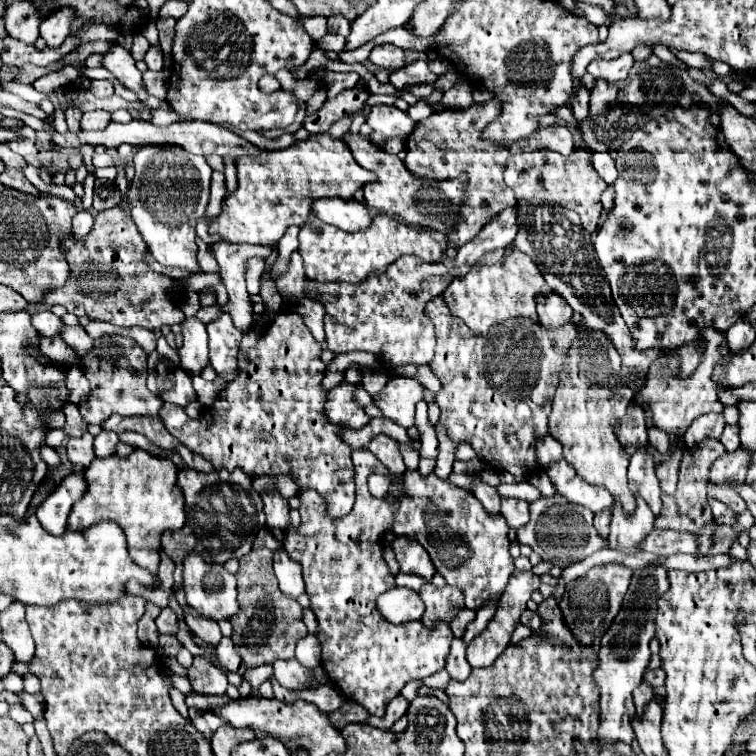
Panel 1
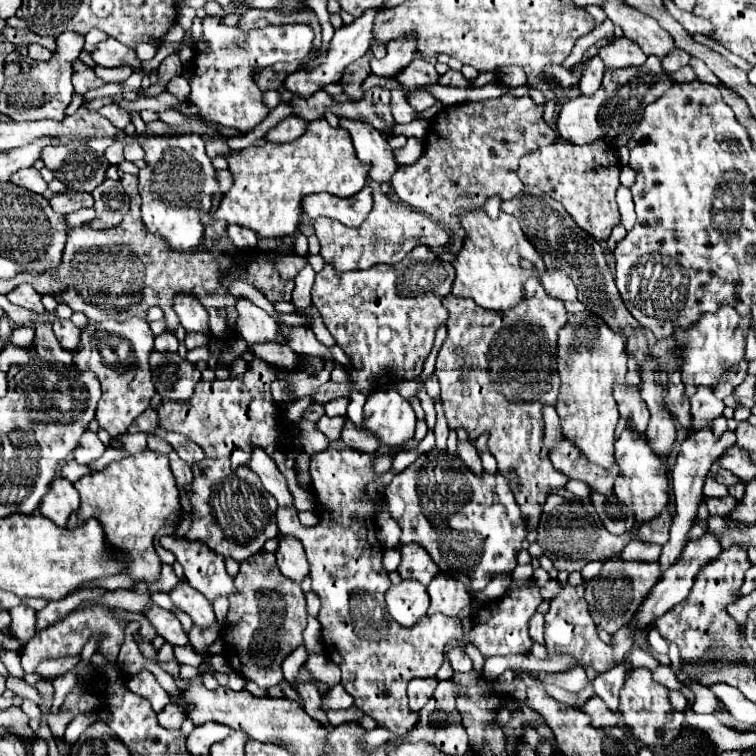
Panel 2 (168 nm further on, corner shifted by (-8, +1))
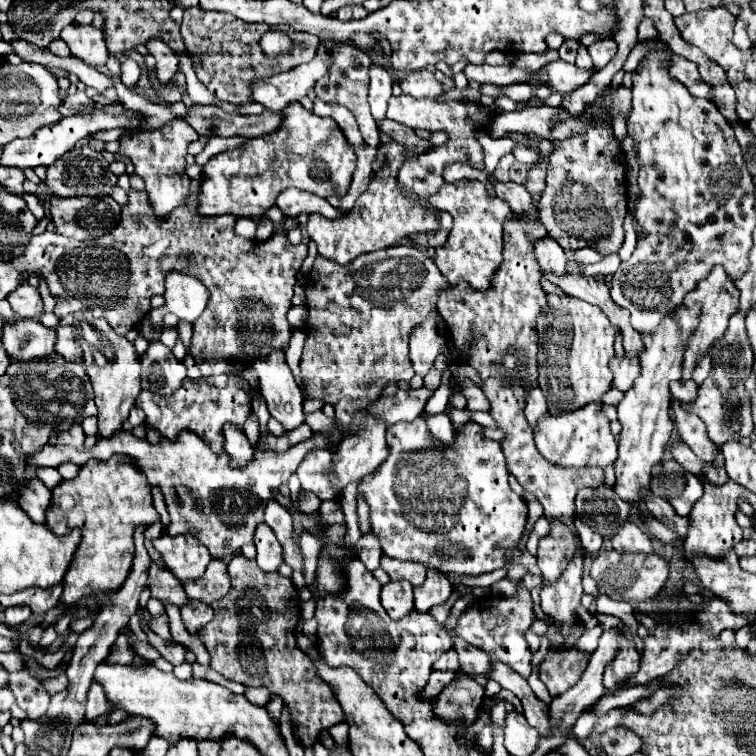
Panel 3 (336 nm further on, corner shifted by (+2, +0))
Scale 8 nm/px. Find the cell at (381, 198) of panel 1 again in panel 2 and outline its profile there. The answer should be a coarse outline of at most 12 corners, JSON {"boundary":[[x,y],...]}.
{"boundary":[[340,118],[356,156],[372,164],[370,178],[390,184],[398,164],[384,134]]}

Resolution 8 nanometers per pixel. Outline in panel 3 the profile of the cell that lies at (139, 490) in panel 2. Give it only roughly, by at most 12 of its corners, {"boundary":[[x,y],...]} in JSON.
{"boundary":[[128,457],[88,461],[52,489],[46,527],[82,541],[60,603],[118,591],[132,533],[154,523]]}

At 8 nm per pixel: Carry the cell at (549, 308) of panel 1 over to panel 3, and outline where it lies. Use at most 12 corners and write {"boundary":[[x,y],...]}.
{"boundary":[[552,237],[538,239],[534,251],[542,269],[566,271],[564,249]]}

